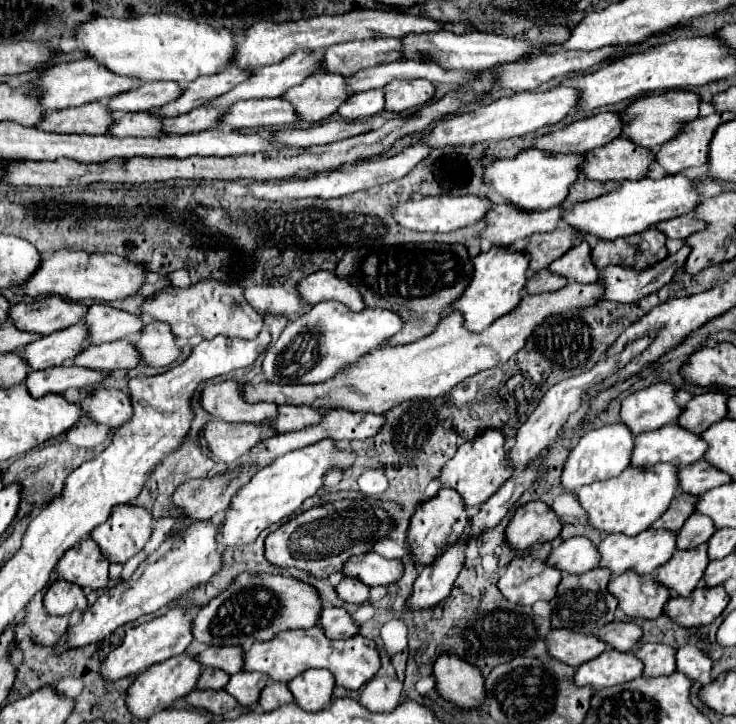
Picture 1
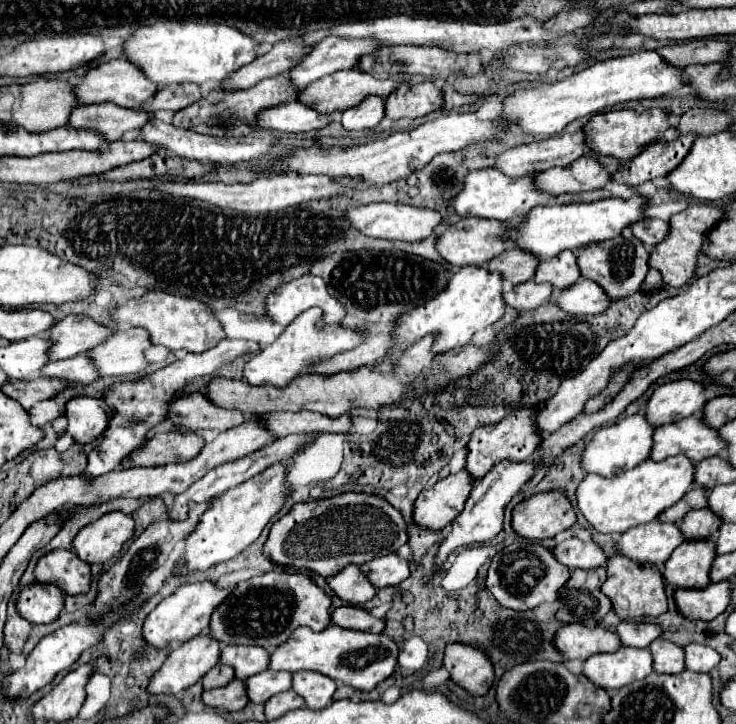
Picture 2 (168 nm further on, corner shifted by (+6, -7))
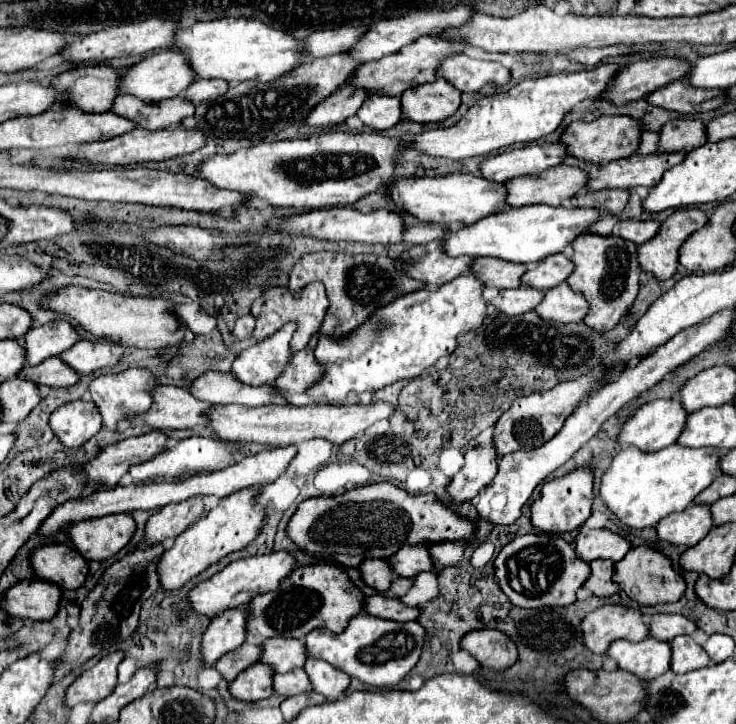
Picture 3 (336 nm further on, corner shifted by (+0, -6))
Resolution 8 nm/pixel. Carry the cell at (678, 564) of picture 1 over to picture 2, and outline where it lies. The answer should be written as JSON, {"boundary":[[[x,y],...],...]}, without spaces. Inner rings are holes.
{"boundary":[[[706,539],[706,541],[684,541],[680,547],[674,549],[674,553],[670,555],[670,559],[666,561],[666,569],[664,569],[664,579],[666,583],[674,585],[676,589],[702,589],[710,583],[710,567],[714,561],[714,539]]]}

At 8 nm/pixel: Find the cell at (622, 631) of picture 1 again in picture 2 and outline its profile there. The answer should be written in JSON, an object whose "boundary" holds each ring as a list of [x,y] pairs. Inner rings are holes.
{"boundary":[[[622,621],[618,627],[616,627],[616,633],[622,641],[622,645],[626,647],[648,647],[654,639],[660,637],[660,631],[658,627],[654,625],[646,625],[642,621]]]}

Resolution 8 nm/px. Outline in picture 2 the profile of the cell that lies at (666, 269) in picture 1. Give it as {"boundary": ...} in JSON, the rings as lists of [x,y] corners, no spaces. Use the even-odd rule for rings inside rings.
{"boundary":[[[580,279],[578,283],[574,283],[574,287],[564,289],[560,297],[552,299],[572,315],[594,315],[606,311],[614,303],[614,299],[610,299],[608,293],[590,279]]]}

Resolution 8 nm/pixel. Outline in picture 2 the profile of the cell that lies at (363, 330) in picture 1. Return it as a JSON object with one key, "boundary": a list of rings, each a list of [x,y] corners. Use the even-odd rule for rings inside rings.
{"boundary":[[[312,307],[312,309],[304,311],[302,315],[298,315],[274,343],[270,343],[266,349],[258,351],[256,355],[252,355],[246,361],[244,381],[248,381],[250,385],[270,383],[274,387],[286,387],[302,371],[302,367],[308,367],[308,365],[314,365],[318,361],[330,359],[330,357],[334,357],[342,351],[350,351],[350,349],[354,349],[362,343],[362,339],[364,339],[362,331],[342,327],[342,325],[318,327],[316,321],[320,321],[320,319],[322,319],[322,309],[320,307]]]}

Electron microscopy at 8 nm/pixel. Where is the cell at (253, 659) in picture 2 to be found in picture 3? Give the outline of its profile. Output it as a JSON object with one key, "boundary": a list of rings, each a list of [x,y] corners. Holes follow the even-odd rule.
{"boundary":[[[272,638],[262,644],[264,652],[260,662],[268,662],[276,672],[290,672],[302,668],[308,654],[302,640],[296,638]]]}

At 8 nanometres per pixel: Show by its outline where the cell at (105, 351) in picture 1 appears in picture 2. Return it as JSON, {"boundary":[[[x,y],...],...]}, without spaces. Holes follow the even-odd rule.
{"boundary":[[[76,355],[64,361],[50,361],[46,367],[42,367],[40,375],[58,377],[68,383],[82,383],[82,385],[88,385],[98,379],[98,371],[86,355]]]}

